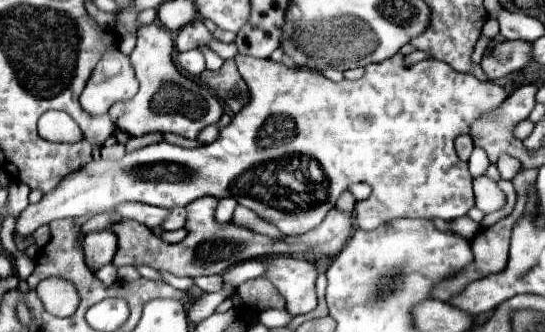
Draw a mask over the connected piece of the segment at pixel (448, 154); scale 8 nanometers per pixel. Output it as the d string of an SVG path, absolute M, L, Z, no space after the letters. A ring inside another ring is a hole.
M236 55L234 61L238 71L250 89L250 103L234 115L232 123L220 131L214 143L198 149L182 149L160 141L128 151L118 161L104 157L92 159L82 169L66 175L50 193L42 197L40 203L28 205L18 219L16 233L28 237L38 227L50 225L50 221L108 213L124 201L174 209L186 207L200 197L223 198L224 195L234 197L240 205L252 209L258 213L258 217L276 225L284 235L304 233L310 231L308 227L316 227L334 207L340 193L356 181L372 185L370 197L358 201L353 211L355 225L363 231L374 231L378 225L398 217L438 217L444 221L464 217L474 207L474 191L468 163L456 155L454 139L462 133L468 133L470 125L482 113L500 105L506 99L506 91L498 83L482 83L472 75L458 73L438 59L426 59L414 63L412 67L404 67L402 59L402 55L394 55L382 63L368 65L364 77L358 81L344 79L334 83L320 71L290 69L270 59ZM156 165L164 165L172 177L152 181L146 179L146 173L150 173L150 169Z

